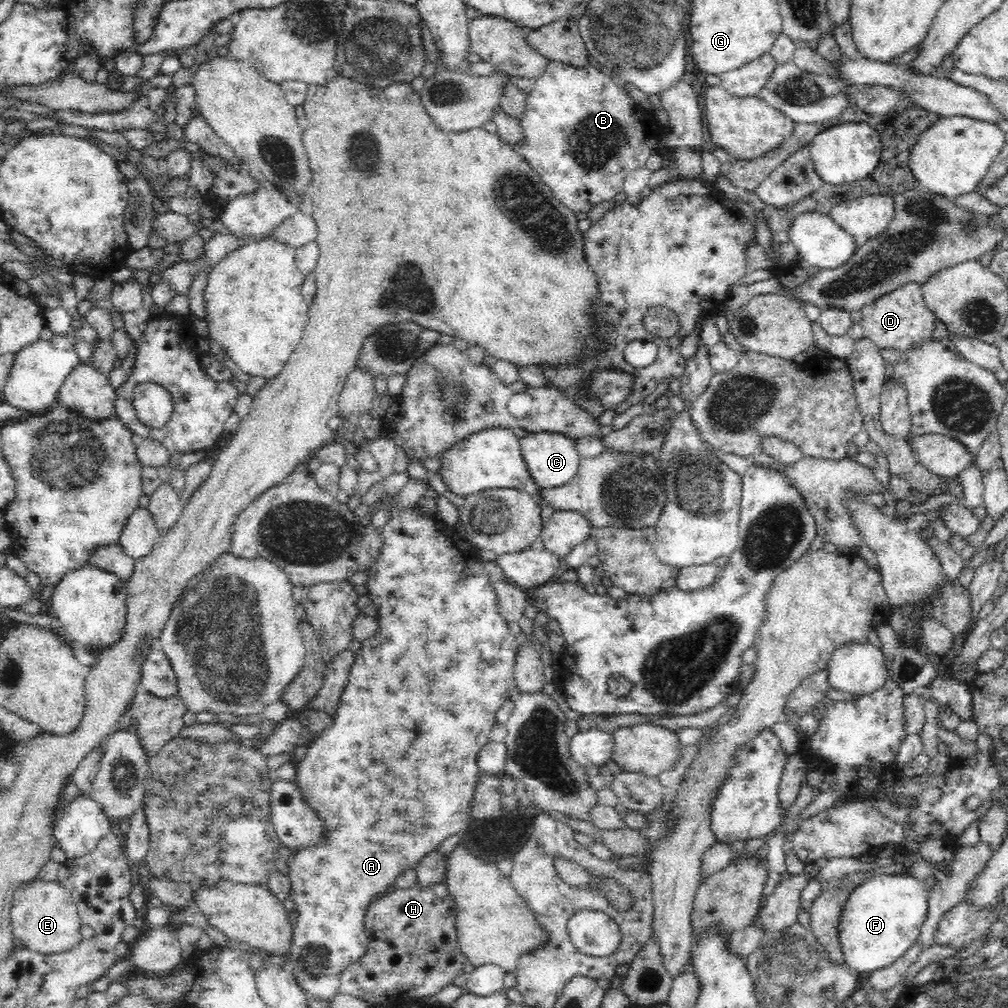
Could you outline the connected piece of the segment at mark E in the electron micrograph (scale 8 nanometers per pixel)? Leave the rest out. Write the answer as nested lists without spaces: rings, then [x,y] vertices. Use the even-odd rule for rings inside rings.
[[[39,879],[34,882],[32,888],[22,888],[16,896],[14,910],[11,914],[11,924],[16,940],[26,949],[42,954],[60,954],[74,950],[83,940],[82,938],[82,917],[78,906],[74,902],[70,892],[57,882],[41,882]]]

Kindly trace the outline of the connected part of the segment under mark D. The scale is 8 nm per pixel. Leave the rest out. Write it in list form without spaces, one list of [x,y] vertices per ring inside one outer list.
[[[906,283],[861,308],[860,324],[864,335],[875,342],[878,348],[895,347],[900,352],[932,336],[937,316],[927,307],[923,299],[923,286],[920,283]]]

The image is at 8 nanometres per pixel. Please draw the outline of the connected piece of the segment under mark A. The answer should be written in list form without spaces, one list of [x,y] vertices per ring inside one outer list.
[[[402,509],[402,510],[394,510],[391,512],[390,521],[383,527],[383,534],[385,534],[385,545],[382,551],[382,556],[369,568],[369,589],[371,590],[370,594],[368,594],[369,598],[373,601],[373,604],[377,607],[377,612],[380,621],[380,628],[378,634],[370,639],[369,641],[364,641],[363,647],[360,651],[355,654],[356,664],[354,664],[352,672],[349,676],[348,686],[345,688],[344,694],[342,695],[342,702],[338,712],[335,714],[333,718],[333,725],[330,728],[324,729],[319,734],[319,739],[314,743],[308,746],[307,748],[307,756],[302,762],[287,762],[284,763],[277,772],[277,777],[285,780],[285,781],[295,781],[295,784],[301,786],[301,791],[304,793],[304,796],[308,799],[310,806],[317,808],[317,811],[321,814],[322,818],[325,818],[325,823],[329,828],[329,835],[327,836],[327,841],[324,846],[318,846],[318,848],[314,848],[314,850],[306,850],[306,852],[293,852],[292,857],[288,861],[289,863],[289,873],[287,876],[290,878],[290,881],[294,883],[294,890],[289,894],[297,903],[297,911],[300,914],[298,916],[298,922],[296,922],[296,932],[294,933],[294,940],[292,943],[292,950],[289,954],[289,969],[295,975],[299,986],[302,988],[302,991],[305,993],[305,997],[309,1000],[316,1000],[320,1002],[327,1002],[331,1004],[332,1001],[336,1000],[338,996],[342,994],[342,973],[351,965],[353,962],[356,962],[359,958],[364,956],[364,953],[367,951],[369,940],[368,935],[365,932],[363,922],[365,920],[365,915],[367,912],[367,906],[370,902],[370,899],[376,898],[376,896],[380,894],[384,894],[390,887],[398,887],[405,888],[410,887],[411,885],[416,885],[418,880],[418,870],[417,865],[420,863],[420,860],[431,852],[432,849],[440,847],[443,844],[444,840],[448,838],[448,836],[453,834],[464,834],[466,829],[468,828],[468,824],[472,819],[472,801],[474,798],[474,792],[476,785],[478,784],[479,776],[481,775],[481,770],[479,769],[478,757],[480,751],[483,746],[486,746],[486,743],[490,741],[491,732],[493,726],[497,723],[497,712],[500,710],[502,704],[506,702],[510,698],[510,692],[517,687],[515,681],[515,656],[519,648],[519,644],[516,641],[516,638],[510,633],[507,625],[507,618],[504,617],[498,610],[496,606],[496,595],[494,595],[494,589],[490,587],[490,577],[488,576],[488,571],[484,569],[484,562],[480,556],[480,550],[476,547],[472,547],[471,544],[465,539],[464,535],[459,533],[458,528],[448,526],[444,521],[438,520],[436,517],[422,517],[419,516],[415,509]]]

